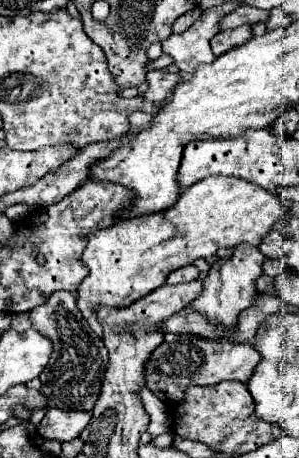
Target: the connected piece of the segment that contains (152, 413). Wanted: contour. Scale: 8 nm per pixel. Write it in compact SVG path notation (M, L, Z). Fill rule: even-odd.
M141 386L139 398L141 398L143 406L145 406L145 412L151 418L147 432L151 436L159 436L159 434L167 432L171 428L171 422L169 422L169 410L167 410L165 402L159 400L155 394L151 394L151 390L147 386Z

